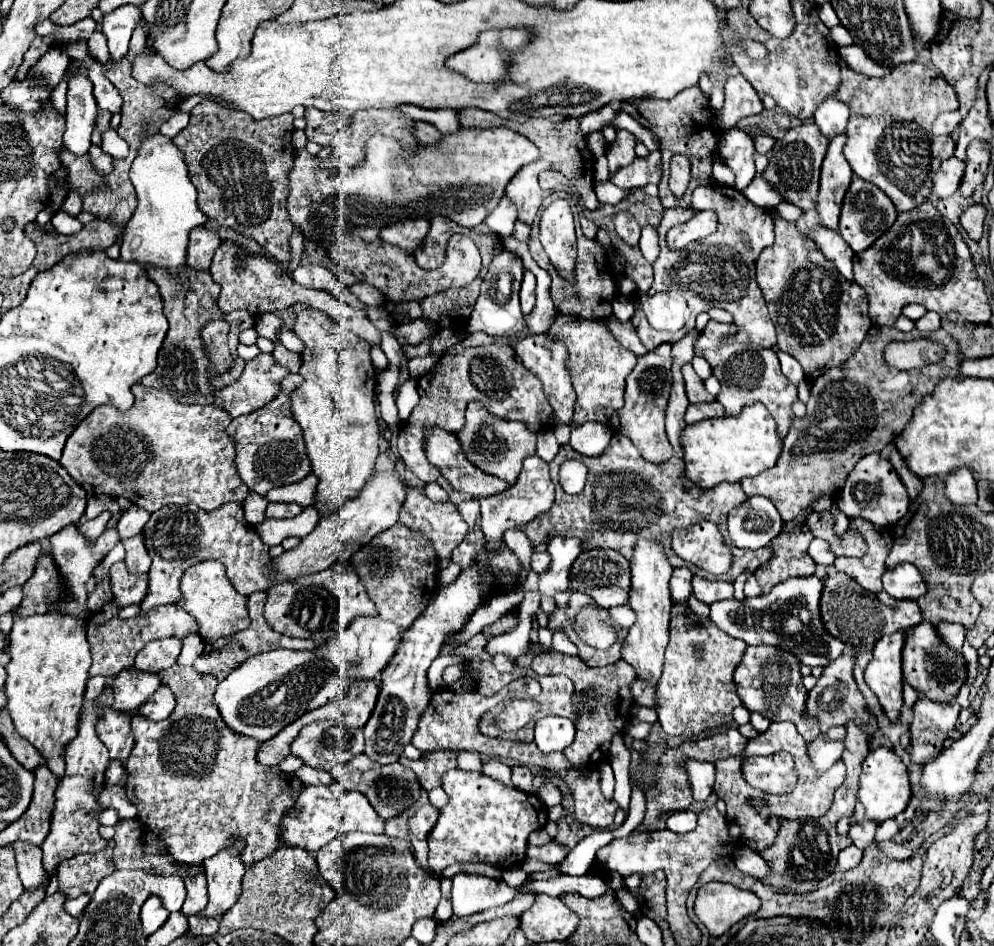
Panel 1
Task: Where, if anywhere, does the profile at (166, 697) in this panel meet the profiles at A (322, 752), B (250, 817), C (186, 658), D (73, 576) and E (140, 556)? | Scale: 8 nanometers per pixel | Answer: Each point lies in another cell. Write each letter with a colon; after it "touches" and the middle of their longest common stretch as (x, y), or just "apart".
A: apart
B: touches (174, 706)
C: apart
D: apart
E: apart

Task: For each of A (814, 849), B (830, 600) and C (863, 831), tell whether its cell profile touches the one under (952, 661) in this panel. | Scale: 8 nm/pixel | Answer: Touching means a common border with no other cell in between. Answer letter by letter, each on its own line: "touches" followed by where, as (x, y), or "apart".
A: apart
B: touches (914, 624)
C: apart

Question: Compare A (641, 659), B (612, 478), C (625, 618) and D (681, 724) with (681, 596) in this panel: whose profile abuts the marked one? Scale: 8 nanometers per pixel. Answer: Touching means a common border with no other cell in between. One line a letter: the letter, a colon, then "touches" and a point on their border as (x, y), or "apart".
A: touches (669, 586)
B: touches (684, 566)
C: apart
D: touches (680, 604)

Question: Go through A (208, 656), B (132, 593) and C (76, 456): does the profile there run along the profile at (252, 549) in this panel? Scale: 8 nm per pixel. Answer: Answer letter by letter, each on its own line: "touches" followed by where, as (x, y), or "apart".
A: touches (257, 591)
B: touches (147, 588)
C: touches (196, 505)

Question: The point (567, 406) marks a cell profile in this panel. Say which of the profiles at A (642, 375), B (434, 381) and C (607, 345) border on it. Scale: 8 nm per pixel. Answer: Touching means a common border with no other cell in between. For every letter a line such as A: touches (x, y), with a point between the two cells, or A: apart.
A: apart
B: touches (537, 378)
C: touches (569, 370)

